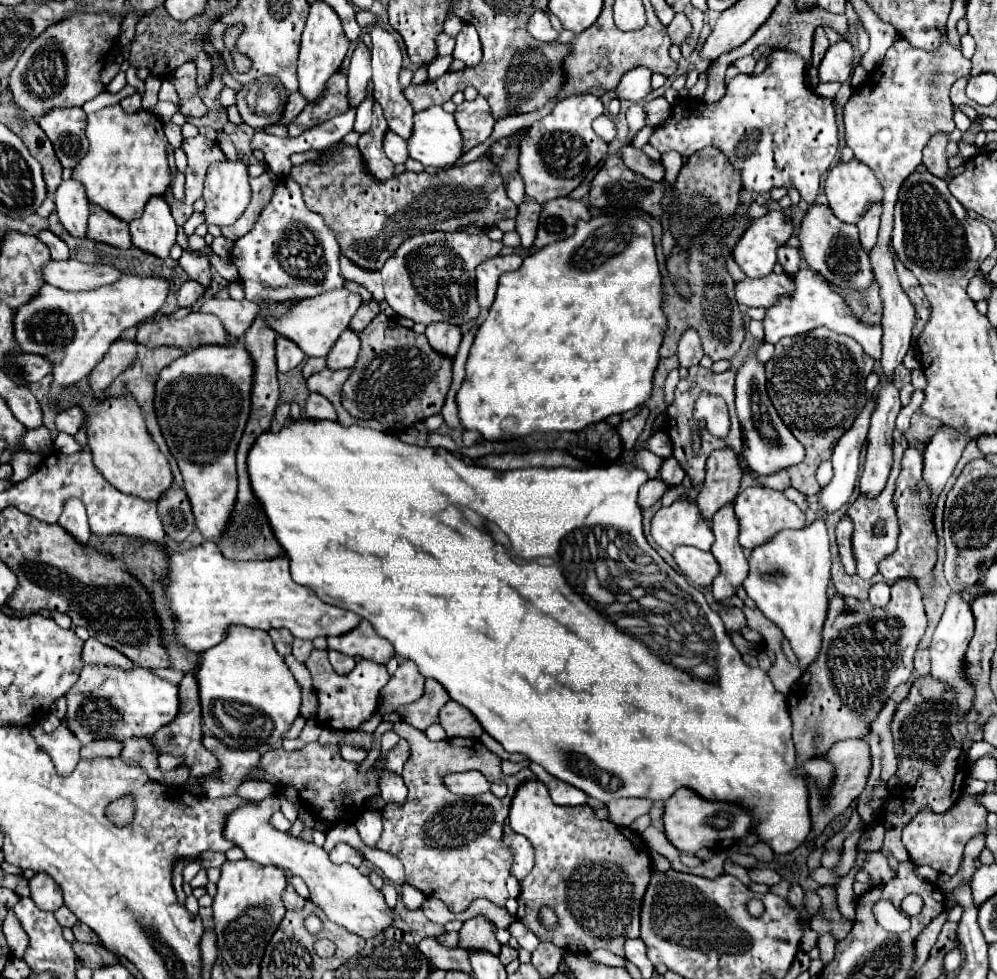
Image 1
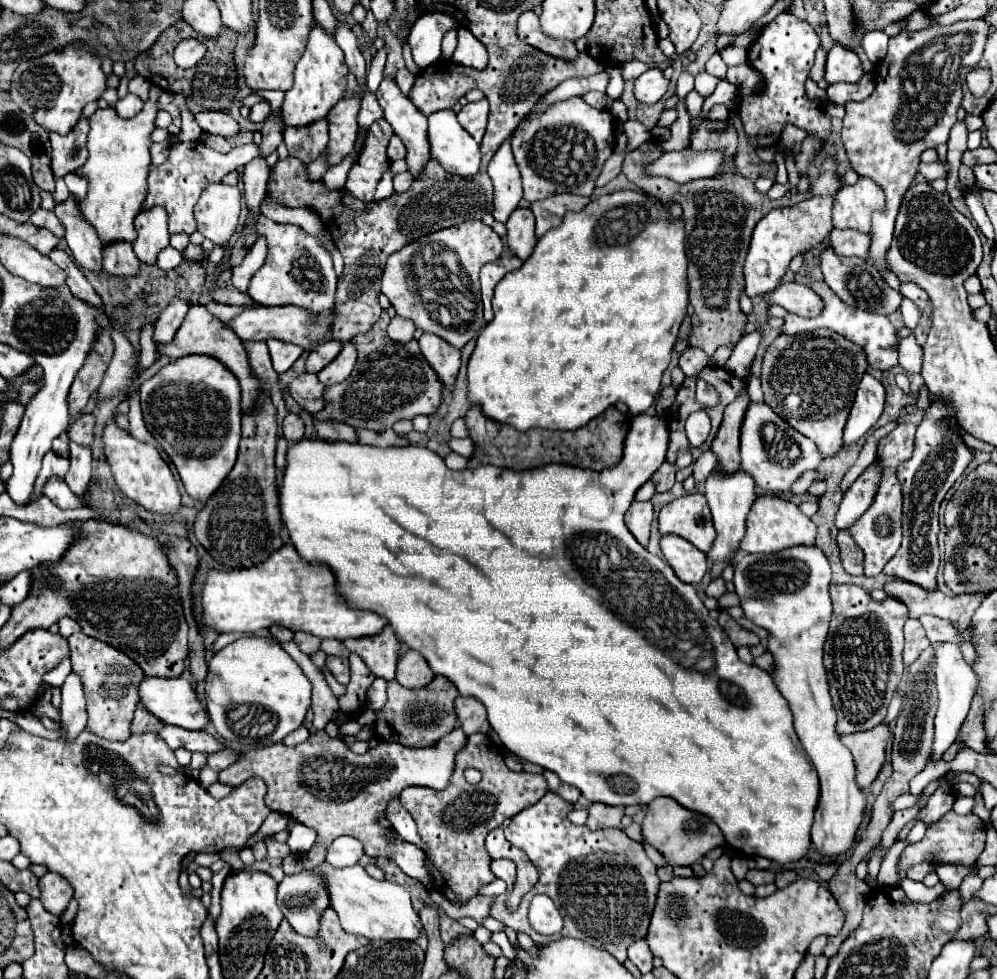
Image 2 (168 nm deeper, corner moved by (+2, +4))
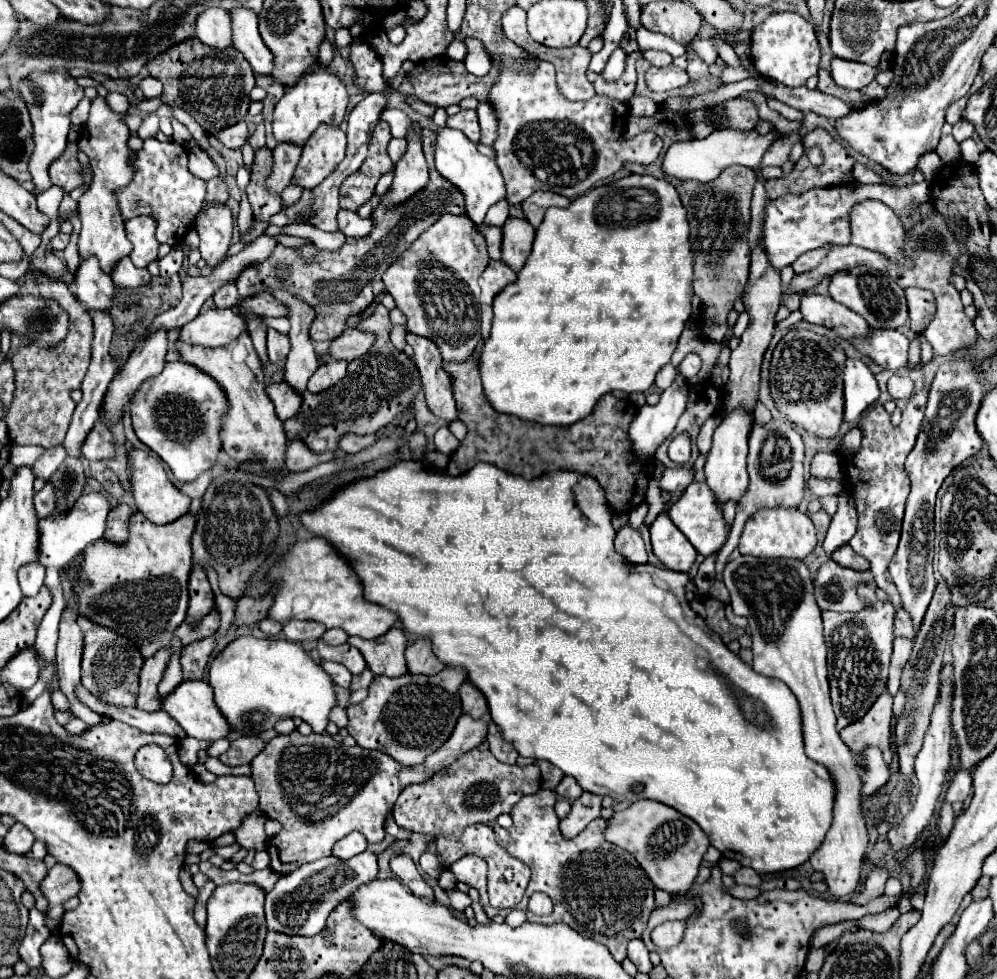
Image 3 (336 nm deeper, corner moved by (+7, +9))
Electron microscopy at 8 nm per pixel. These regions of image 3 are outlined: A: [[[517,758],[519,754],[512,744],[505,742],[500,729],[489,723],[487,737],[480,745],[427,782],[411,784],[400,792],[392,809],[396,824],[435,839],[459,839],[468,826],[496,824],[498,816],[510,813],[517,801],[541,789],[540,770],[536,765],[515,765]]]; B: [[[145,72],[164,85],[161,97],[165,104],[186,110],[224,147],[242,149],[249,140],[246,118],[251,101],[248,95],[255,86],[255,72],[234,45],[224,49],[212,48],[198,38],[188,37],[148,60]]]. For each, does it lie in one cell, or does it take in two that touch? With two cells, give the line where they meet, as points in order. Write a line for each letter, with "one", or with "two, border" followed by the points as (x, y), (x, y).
A: two, border (486, 738), (489, 750), (500, 761), (514, 765)
B: two, border (245, 120), (236, 121), (233, 124), (216, 129), (212, 135)

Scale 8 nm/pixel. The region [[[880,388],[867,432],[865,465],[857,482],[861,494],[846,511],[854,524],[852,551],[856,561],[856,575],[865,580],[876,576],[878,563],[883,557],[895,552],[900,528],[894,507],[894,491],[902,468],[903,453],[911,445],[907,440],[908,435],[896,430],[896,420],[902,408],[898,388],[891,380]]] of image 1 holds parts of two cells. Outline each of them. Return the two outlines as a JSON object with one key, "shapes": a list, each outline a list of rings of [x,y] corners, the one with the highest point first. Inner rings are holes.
{"shapes":[[[[891,380],[880,387],[878,397],[875,400],[875,408],[870,417],[869,432],[867,432],[867,455],[865,455],[865,465],[860,473],[857,486],[860,493],[868,496],[878,496],[885,487],[893,465],[892,446],[894,441],[894,430],[896,430],[896,420],[902,408],[899,390]]],[[[894,430],[892,446],[893,465],[885,487],[878,493],[878,496],[860,494],[846,511],[848,517],[852,519],[852,524],[854,524],[852,551],[856,561],[856,575],[865,580],[871,580],[871,577],[876,576],[875,573],[878,573],[878,563],[883,560],[883,557],[890,556],[890,553],[895,552],[897,546],[900,528],[894,507],[894,491],[896,489],[897,477],[902,468],[901,460],[903,453],[911,445],[907,439],[907,434]]]]}

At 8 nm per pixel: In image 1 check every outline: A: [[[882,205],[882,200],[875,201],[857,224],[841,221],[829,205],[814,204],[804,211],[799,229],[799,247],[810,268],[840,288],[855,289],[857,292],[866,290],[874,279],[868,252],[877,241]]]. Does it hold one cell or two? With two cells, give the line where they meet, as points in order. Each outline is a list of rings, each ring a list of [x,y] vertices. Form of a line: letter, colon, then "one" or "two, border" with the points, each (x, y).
A: two, border (856, 224), (859, 245), (867, 252)

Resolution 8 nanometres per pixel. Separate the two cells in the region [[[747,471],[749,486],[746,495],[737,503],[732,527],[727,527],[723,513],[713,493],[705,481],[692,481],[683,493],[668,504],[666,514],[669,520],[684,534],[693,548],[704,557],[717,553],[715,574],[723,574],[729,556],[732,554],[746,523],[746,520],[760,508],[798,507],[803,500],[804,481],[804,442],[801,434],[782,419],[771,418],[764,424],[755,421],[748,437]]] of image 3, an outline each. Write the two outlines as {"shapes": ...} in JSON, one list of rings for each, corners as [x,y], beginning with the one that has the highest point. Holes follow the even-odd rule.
{"shapes":[[[[771,418],[764,424],[755,421],[748,437],[747,471],[749,486],[746,495],[737,503],[734,524],[729,529],[728,539],[717,552],[715,574],[723,574],[729,556],[732,554],[746,523],[746,520],[760,508],[798,507],[803,500],[804,481],[804,442],[801,434],[782,419]]],[[[692,481],[677,499],[668,504],[666,514],[669,520],[672,520],[678,530],[684,534],[685,539],[688,539],[693,548],[696,548],[697,552],[703,554],[704,557],[719,552],[728,539],[730,528],[727,527],[723,513],[717,507],[713,493],[707,487],[705,481]]]]}

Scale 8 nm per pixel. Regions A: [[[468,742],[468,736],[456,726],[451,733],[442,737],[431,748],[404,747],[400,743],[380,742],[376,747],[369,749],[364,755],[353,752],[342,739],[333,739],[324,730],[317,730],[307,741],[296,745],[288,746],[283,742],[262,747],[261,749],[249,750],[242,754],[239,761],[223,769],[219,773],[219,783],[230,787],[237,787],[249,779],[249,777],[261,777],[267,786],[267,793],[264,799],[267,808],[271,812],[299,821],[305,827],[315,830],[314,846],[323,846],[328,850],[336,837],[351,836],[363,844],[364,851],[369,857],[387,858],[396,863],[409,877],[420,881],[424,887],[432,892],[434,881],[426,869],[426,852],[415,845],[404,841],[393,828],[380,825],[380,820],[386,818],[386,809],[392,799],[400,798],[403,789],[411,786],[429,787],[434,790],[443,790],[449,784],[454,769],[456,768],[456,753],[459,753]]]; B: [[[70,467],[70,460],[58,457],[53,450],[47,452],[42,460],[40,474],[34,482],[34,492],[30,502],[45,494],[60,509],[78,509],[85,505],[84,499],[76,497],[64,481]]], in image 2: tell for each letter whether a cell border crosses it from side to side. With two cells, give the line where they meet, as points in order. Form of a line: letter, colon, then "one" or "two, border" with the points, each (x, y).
A: one
B: two, border (63, 478), (53, 475), (44, 484), (43, 493)

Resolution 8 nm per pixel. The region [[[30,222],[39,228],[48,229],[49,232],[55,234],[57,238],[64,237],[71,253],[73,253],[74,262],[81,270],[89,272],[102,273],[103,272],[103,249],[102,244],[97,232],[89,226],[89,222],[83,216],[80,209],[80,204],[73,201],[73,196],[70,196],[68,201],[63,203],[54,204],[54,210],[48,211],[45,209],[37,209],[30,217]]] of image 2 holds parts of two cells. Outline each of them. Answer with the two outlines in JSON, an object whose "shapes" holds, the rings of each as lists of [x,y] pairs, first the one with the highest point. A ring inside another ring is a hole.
{"shapes":[[[[70,196],[68,201],[54,204],[54,213],[65,226],[64,239],[77,266],[81,270],[102,273],[104,245],[83,216],[80,204],[75,203],[73,196]]],[[[37,209],[37,211],[31,215],[30,222],[39,228],[48,229],[49,232],[55,234],[57,238],[62,238],[66,234],[65,226],[63,226],[61,220],[56,217],[54,210]]]]}

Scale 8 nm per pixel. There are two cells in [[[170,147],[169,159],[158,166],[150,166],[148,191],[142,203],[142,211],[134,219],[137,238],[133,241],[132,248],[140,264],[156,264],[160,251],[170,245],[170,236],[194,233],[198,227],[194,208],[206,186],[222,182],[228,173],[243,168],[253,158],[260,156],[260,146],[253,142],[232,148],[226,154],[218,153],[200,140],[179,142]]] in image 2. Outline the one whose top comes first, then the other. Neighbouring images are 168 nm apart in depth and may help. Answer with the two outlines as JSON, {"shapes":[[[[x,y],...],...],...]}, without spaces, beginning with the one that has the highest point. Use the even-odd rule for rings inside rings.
{"shapes":[[[[200,140],[179,142],[170,145],[169,159],[155,166],[151,165],[148,173],[148,191],[142,203],[142,210],[162,207],[168,215],[168,231],[170,236],[178,233],[193,234],[198,225],[194,216],[194,208],[206,186],[222,182],[228,173],[248,165],[253,158],[260,156],[260,146],[252,143],[232,148],[226,154],[218,153]]],[[[164,208],[142,210],[134,219],[137,238],[132,243],[133,252],[140,264],[156,264],[162,249],[170,245],[168,215]]]]}

